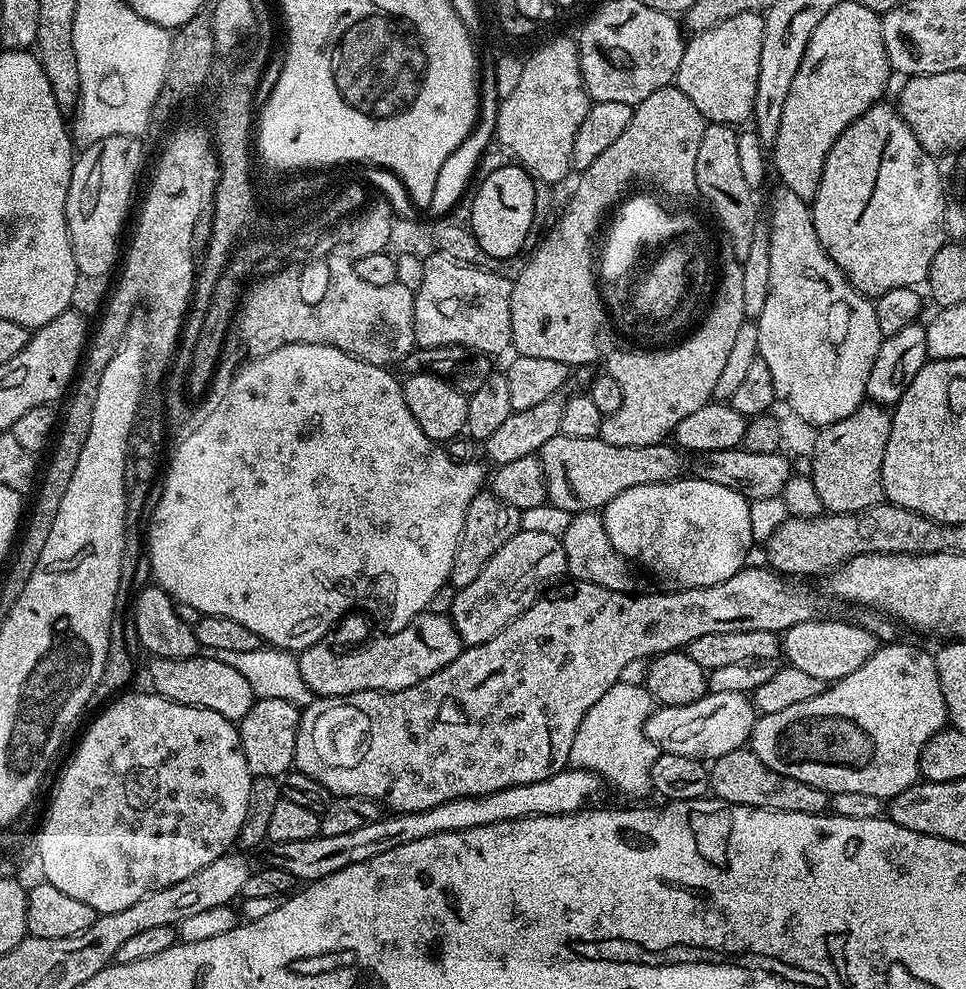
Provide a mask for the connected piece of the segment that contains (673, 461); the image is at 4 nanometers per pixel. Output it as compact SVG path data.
M558 435L550 438L538 455L544 468L551 507L573 514L602 510L611 500L618 498L622 490L630 490L630 486L665 484L685 475L685 457L668 442L654 446L610 446L610 442L595 436L570 438Z

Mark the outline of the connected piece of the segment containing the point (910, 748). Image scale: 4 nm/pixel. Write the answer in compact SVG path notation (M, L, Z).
M888 642L877 647L876 653L862 662L854 674L846 674L846 678L829 683L814 698L786 706L786 710L774 714L761 715L752 727L752 752L758 754L770 770L818 786L829 794L857 791L874 794L888 802L893 796L902 794L902 790L914 786L921 779L920 755L926 742L949 723L948 707L938 678L935 655L912 644L900 643Z

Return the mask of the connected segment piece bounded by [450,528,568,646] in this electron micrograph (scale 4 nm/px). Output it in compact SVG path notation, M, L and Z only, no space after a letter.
M521 528L510 542L506 542L506 546L496 551L494 558L490 558L482 568L482 574L478 574L470 586L459 589L450 619L461 641L475 646L494 638L567 572L566 550L561 537Z

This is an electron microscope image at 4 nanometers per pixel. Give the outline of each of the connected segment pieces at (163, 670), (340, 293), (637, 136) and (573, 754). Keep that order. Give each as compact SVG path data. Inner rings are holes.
M197 654L190 658L175 660L174 658L155 657L148 668L148 676L152 679L151 687L156 695L164 696L186 706L214 710L214 714L222 714L222 718L239 722L250 710L256 699L254 690L250 690L250 682L234 670L234 666L226 666L212 654Z
M328 254L316 261L318 261L317 264L312 264L309 268L302 269L301 272L298 270L300 268L296 266L288 266L281 271L273 271L271 275L265 275L263 278L257 279L255 281L257 284L253 288L251 285L247 289L246 295L242 300L242 307L238 312L238 328L240 324L238 332L252 351L258 355L265 355L267 352L273 352L287 344L325 344L326 346L334 346L362 362L370 362L379 368L388 368L393 366L392 364L399 365L403 362L417 347L416 339L414 338L414 293L399 282L390 286L373 286L371 282L362 282L362 278L358 278L356 273L355 263L351 259L347 260L344 256Z
M669 86L662 90L654 90L650 98L642 98L640 104L633 107L633 117L612 146L607 147L594 158L588 169L582 174L590 174L588 180L602 180L604 184L614 184L614 188L620 188L620 184L635 185L641 180L641 185L651 186L659 184L664 188L672 188L672 192L680 192L680 188L688 188L688 176L692 176L692 160L695 160L698 142L702 142L700 133L701 124L705 123L704 115L682 94L682 90L675 86Z
M621 682L610 686L582 718L574 746L570 746L570 764L595 772L601 780L612 784L624 796L649 795L652 787L652 767L658 755L654 742L644 733L649 714L654 711L654 701L643 683Z

